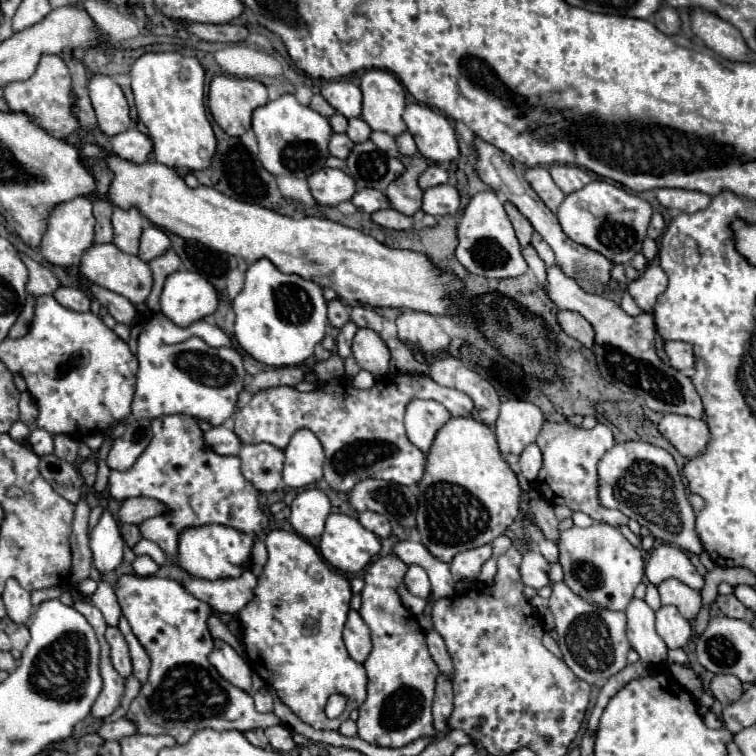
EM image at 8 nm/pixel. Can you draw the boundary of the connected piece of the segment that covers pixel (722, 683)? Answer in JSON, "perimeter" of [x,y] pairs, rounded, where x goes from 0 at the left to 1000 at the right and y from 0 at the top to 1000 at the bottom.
{"perimeter":[[[951,892],[940,899],[938,905],[943,921],[956,931],[962,934],[964,929],[975,929],[975,923],[980,923],[983,918],[983,905],[978,897],[972,894],[964,894],[964,892]]]}

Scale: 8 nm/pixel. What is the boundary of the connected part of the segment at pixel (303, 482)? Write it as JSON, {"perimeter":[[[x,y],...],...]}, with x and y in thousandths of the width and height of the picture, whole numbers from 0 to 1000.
{"perimeter":[[[393,569],[377,593],[374,638],[380,646],[401,646],[427,632],[430,598],[411,569]]]}

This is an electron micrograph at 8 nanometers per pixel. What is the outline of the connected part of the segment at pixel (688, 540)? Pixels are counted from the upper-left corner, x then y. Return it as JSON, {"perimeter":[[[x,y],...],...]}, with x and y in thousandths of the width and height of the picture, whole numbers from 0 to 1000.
{"perimeter":[[[858,585],[813,587],[792,611],[792,661],[800,672],[816,672],[843,688],[858,704],[911,733],[927,733],[930,722],[919,704],[919,675],[909,661],[906,635],[890,603]]]}

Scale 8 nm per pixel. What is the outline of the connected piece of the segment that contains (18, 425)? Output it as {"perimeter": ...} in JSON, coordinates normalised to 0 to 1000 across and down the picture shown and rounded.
{"perimeter":[[[22,556],[17,563],[15,563],[15,569],[12,569],[12,577],[17,579],[17,582],[22,582],[22,585],[36,585],[36,577],[38,577],[38,563],[33,561],[33,558],[28,558],[28,556]]]}

